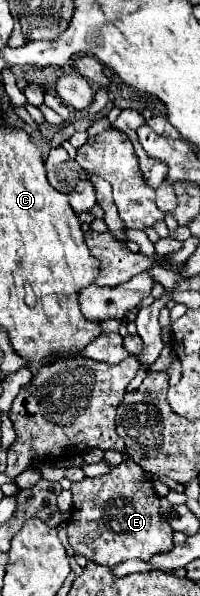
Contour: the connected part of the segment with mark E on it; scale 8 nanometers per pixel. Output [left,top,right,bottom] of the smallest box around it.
[67,460,173,566]

